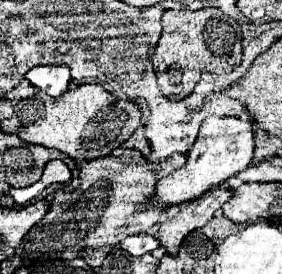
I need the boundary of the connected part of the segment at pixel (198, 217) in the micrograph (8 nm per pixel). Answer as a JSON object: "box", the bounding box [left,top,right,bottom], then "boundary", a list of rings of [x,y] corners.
{"box":[157,186,233,254],"boundary":[[[219,186],[219,188],[205,192],[201,198],[183,204],[173,218],[169,218],[161,224],[159,236],[157,236],[161,240],[161,246],[165,246],[167,252],[177,254],[183,238],[189,232],[193,232],[195,228],[205,226],[215,216],[215,212],[219,212],[223,208],[223,204],[231,196],[233,196],[231,188]]]}

